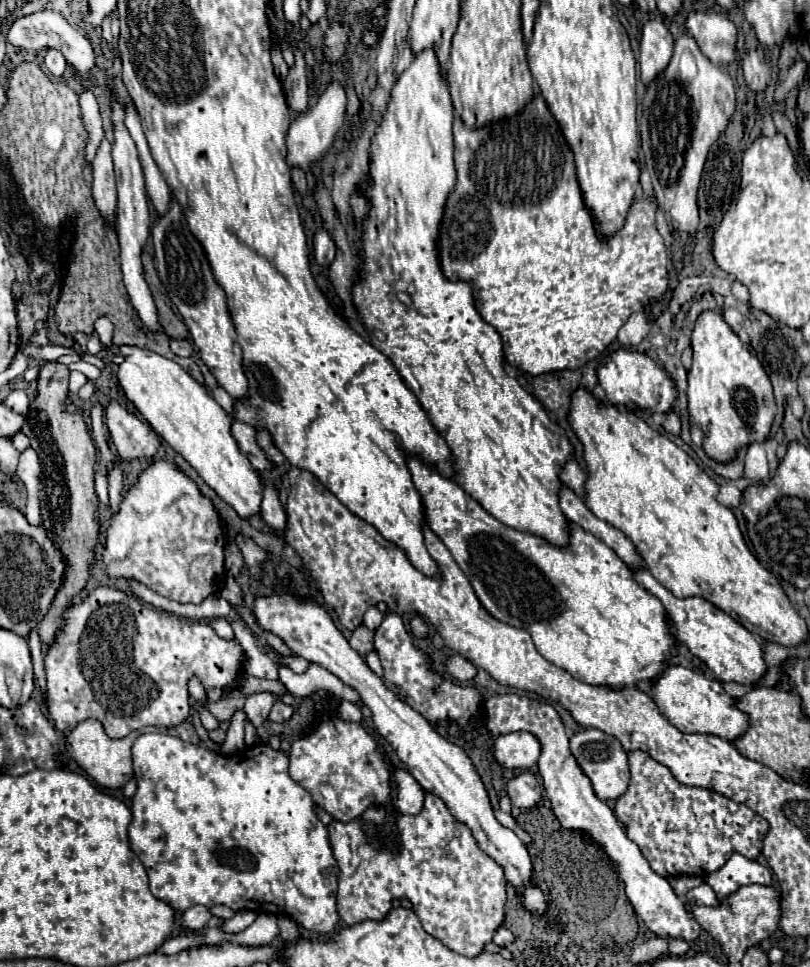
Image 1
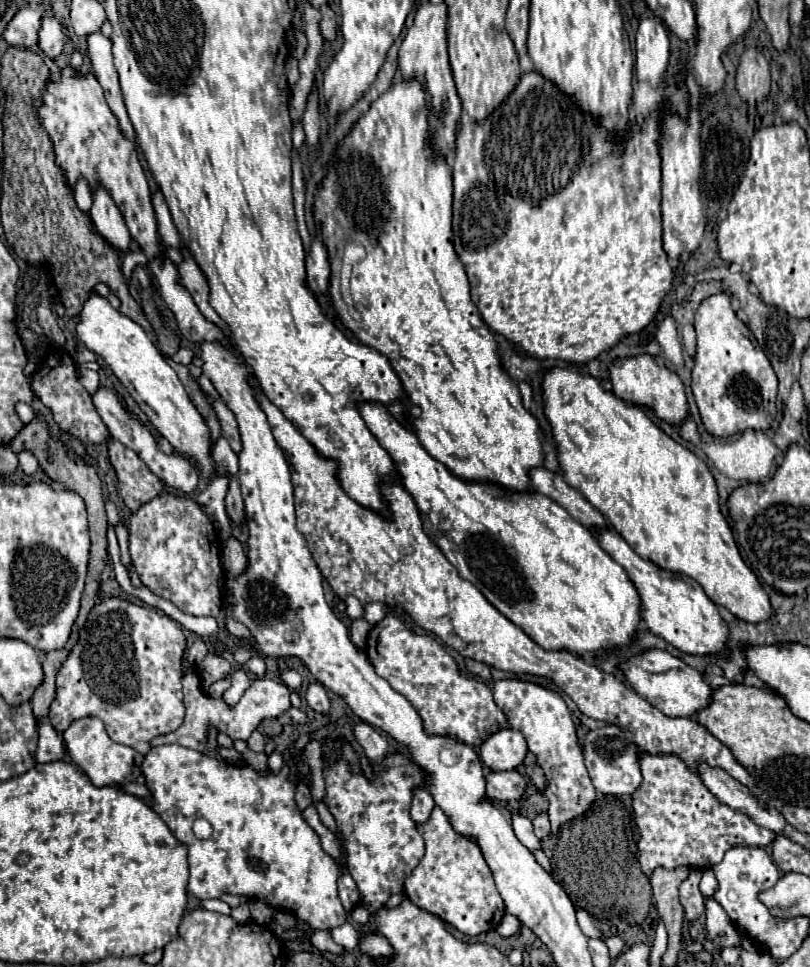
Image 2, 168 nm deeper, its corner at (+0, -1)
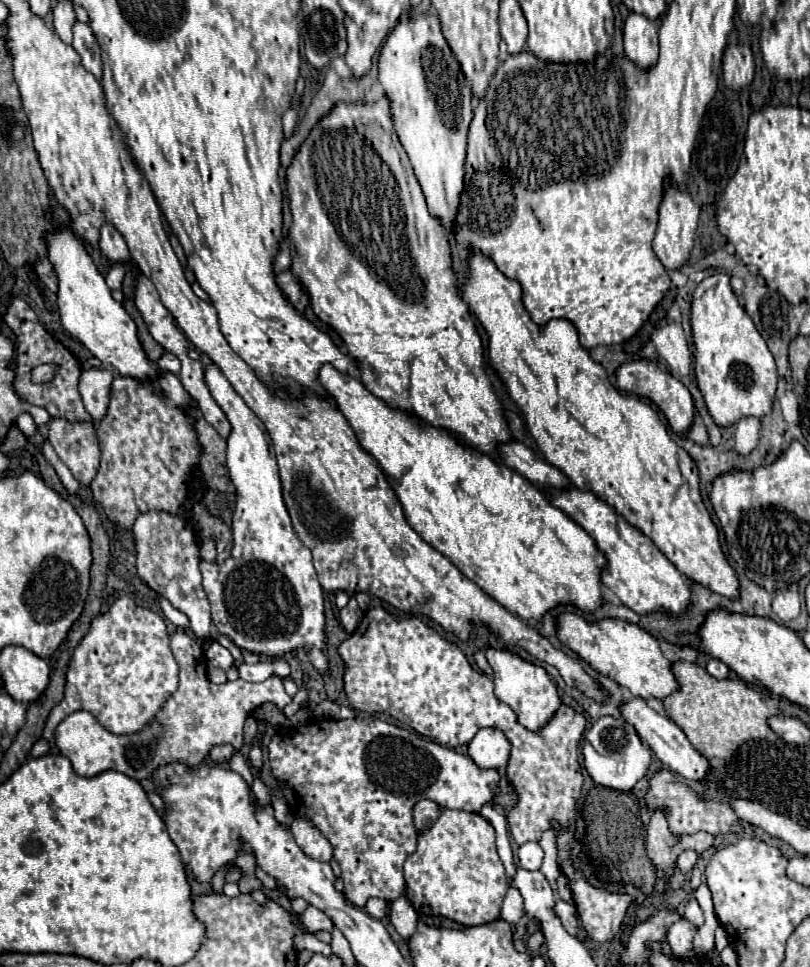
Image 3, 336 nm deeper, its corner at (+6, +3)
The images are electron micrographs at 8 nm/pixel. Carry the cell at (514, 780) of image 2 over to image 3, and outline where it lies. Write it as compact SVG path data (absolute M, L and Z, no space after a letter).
M343 719L343 721L317 721L293 731L291 737L275 735L269 743L269 759L273 775L293 811L309 813L313 823L333 845L333 857L341 867L345 883L343 895L355 907L365 907L369 897L397 901L405 895L403 863L417 849L417 831L413 827L413 805L425 797L449 809L479 813L483 805L493 801L499 785L497 769L479 769L469 757L423 739L415 731L395 727L379 719Z

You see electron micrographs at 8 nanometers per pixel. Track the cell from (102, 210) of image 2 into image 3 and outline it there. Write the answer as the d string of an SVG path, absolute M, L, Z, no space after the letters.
M103 223L99 247L101 247L101 253L109 261L115 261L115 263L117 261L121 261L121 263L129 263L131 261L131 255L129 255L125 239L121 237L121 233L111 223Z

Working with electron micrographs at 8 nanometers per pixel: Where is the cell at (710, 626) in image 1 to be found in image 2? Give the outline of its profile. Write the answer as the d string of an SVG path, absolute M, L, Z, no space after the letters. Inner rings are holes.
M611 525L607 529L595 529L595 539L627 571L641 599L641 617L651 633L663 637L667 643L671 643L683 653L691 653L691 655L725 653L727 623L719 617L713 601L705 595L705 591L697 581L693 581L687 575L661 569L653 561L639 557ZM657 581L661 583L657 585Z

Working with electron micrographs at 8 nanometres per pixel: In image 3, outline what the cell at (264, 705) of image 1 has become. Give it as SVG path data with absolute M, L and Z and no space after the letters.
M177 629L171 635L171 651L173 657L179 665L179 689L169 697L169 701L163 705L161 713L153 719L153 725L147 725L141 733L135 735L113 735L105 731L99 721L89 713L89 711L75 711L67 715L55 729L55 745L61 751L61 755L69 757L73 769L81 777L95 777L103 771L119 771L125 773L137 781L141 779L151 779L151 773L157 765L163 765L165 761L185 761L187 765L199 765L211 751L213 745L219 743L231 743L237 751L243 747L243 723L245 719L263 703L273 703L279 709L291 703L291 697L283 689L283 679L281 677L269 677L263 683L249 683L243 679L237 681L227 681L223 685L213 685L207 675L205 675L205 655L201 649L201 643L189 637L189 633Z

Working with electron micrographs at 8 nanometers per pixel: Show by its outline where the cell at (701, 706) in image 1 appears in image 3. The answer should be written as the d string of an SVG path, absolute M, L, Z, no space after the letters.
M563 613L559 617L557 635L561 643L571 647L595 671L617 681L635 697L641 697L645 701L651 697L665 699L671 693L679 691L679 681L675 679L671 669L673 663L665 659L659 641L651 633L647 633L645 629L633 623L619 621L619 619L603 619L599 623L587 623L583 617L575 613Z

